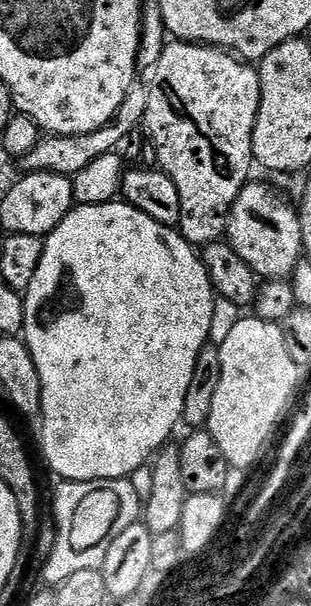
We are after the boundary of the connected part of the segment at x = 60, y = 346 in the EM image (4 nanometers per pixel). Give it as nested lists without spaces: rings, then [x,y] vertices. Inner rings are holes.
[[[117,200],[97,206],[77,205],[64,217],[62,224],[58,224],[58,228],[54,228],[44,238],[44,251],[38,264],[38,272],[34,272],[34,280],[30,280],[30,288],[23,291],[23,295],[26,324],[22,337],[34,360],[34,368],[38,368],[38,380],[42,380],[40,414],[44,418],[44,431],[40,434],[40,442],[44,445],[44,458],[48,461],[49,468],[57,474],[57,479],[69,482],[127,479],[163,448],[171,439],[168,437],[175,432],[176,425],[181,425],[186,388],[190,388],[190,380],[194,377],[194,363],[198,360],[198,352],[209,345],[210,316],[214,316],[214,304],[218,295],[212,288],[203,257],[198,253],[197,247],[180,235],[179,229],[158,224],[158,220],[146,216],[146,212],[134,208],[129,202]]]

